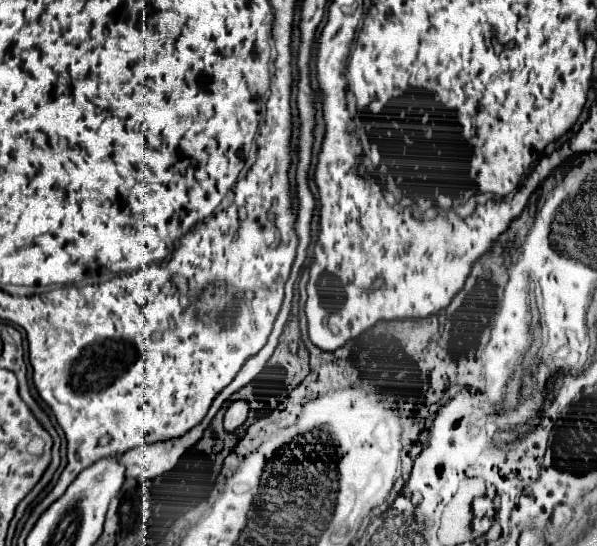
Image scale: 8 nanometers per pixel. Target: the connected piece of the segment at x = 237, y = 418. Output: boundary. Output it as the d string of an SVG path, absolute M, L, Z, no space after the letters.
M233 401L225 413L225 431L235 431L239 425L243 425L247 413L249 413L247 401Z

